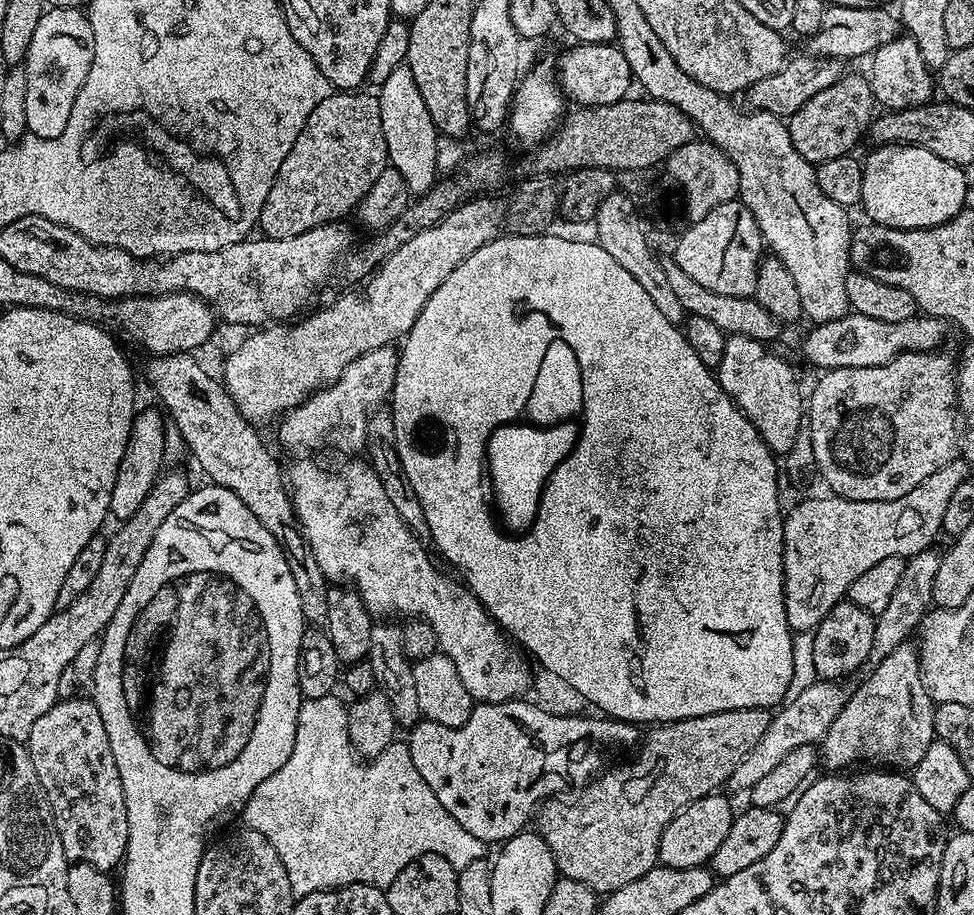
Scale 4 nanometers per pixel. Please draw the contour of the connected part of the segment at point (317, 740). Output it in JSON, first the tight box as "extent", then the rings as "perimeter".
{"extent":[242,694,486,898],"perimeter":[[[329,694],[307,698],[300,705],[296,723],[296,741],[288,753],[286,762],[270,778],[266,778],[254,790],[254,794],[242,805],[243,823],[254,829],[282,858],[286,866],[286,878],[290,878],[293,897],[299,898],[325,888],[344,888],[348,884],[374,884],[388,889],[390,882],[410,862],[423,852],[438,854],[457,870],[470,866],[470,862],[485,859],[486,845],[474,838],[470,830],[462,830],[458,822],[438,802],[434,790],[418,774],[408,754],[408,745],[393,742],[369,768],[363,768],[352,750],[348,737],[348,710],[345,701],[335,700]]]}

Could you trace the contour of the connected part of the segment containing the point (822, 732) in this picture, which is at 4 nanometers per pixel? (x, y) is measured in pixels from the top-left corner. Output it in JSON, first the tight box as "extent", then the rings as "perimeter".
{"extent":[727,679,850,793],"perimeter":[[[817,679],[815,684],[806,686],[806,690],[802,690],[802,694],[791,697],[775,713],[774,718],[769,719],[766,734],[762,738],[758,738],[758,746],[754,746],[754,750],[750,750],[750,754],[746,754],[746,758],[742,758],[742,762],[738,762],[738,770],[734,770],[727,787],[729,789],[737,788],[738,791],[747,793],[761,778],[766,778],[766,774],[770,774],[770,770],[774,770],[774,766],[778,766],[778,762],[782,762],[782,758],[790,750],[803,744],[819,745],[830,730],[834,718],[848,701],[850,688],[842,683],[844,682],[839,679]]]}

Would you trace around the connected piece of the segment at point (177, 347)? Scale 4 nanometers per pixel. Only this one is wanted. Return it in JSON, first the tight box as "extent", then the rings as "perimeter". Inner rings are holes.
{"extent":[117,293,215,355],"perimeter":[[[173,293],[160,297],[123,297],[120,308],[128,312],[132,324],[124,324],[124,332],[117,339],[128,346],[140,346],[151,355],[168,355],[173,352],[197,351],[206,343],[214,330],[215,315],[203,300],[188,293]]]}

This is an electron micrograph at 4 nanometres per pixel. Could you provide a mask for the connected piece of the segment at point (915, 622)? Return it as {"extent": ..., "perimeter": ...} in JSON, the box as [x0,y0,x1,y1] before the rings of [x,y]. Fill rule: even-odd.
{"extent":[867,550,941,666],"perimeter":[[[936,550],[919,552],[917,556],[907,557],[904,565],[902,579],[898,586],[894,586],[894,594],[890,594],[890,602],[886,610],[876,616],[876,629],[874,630],[874,646],[870,646],[867,663],[875,666],[883,662],[898,646],[909,643],[908,635],[915,633],[923,624],[925,616],[933,607],[932,595],[934,594],[934,574],[938,574],[941,553]]]}

